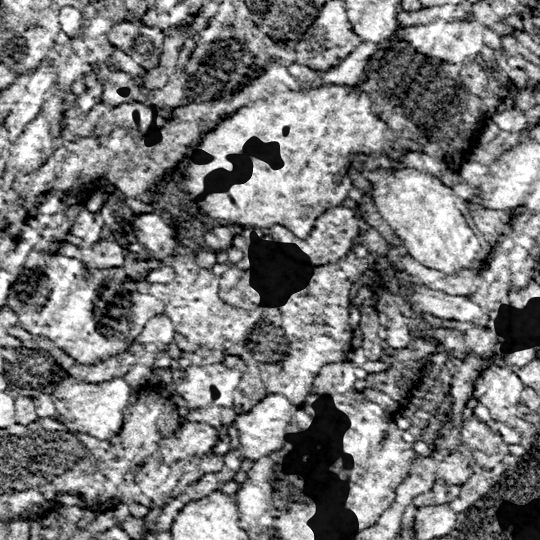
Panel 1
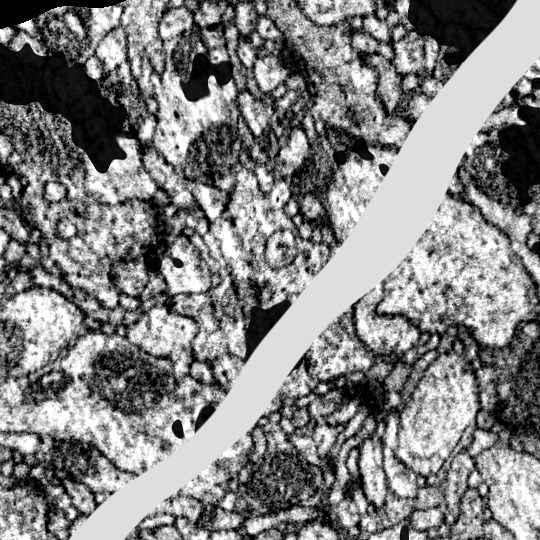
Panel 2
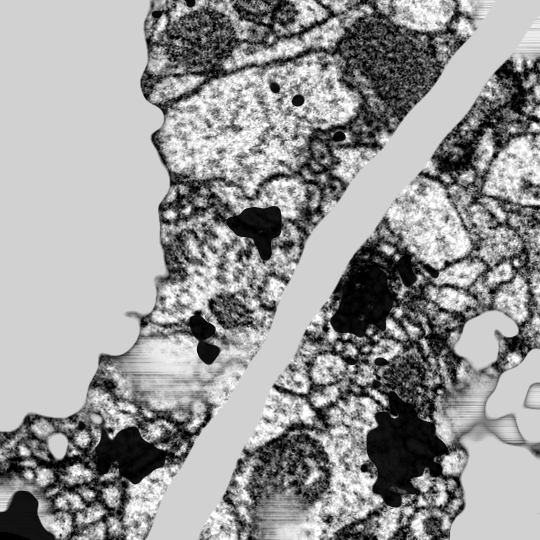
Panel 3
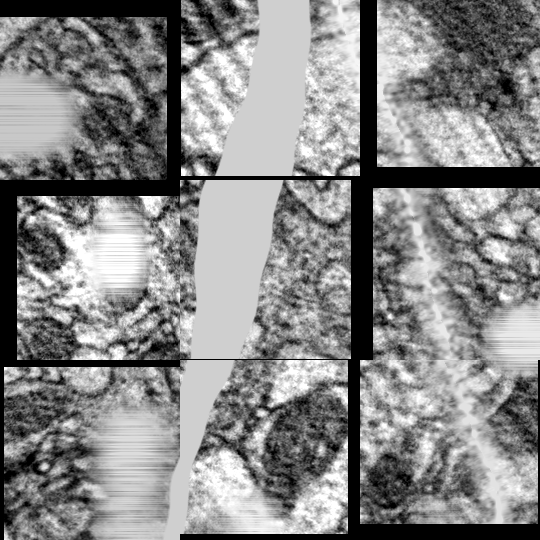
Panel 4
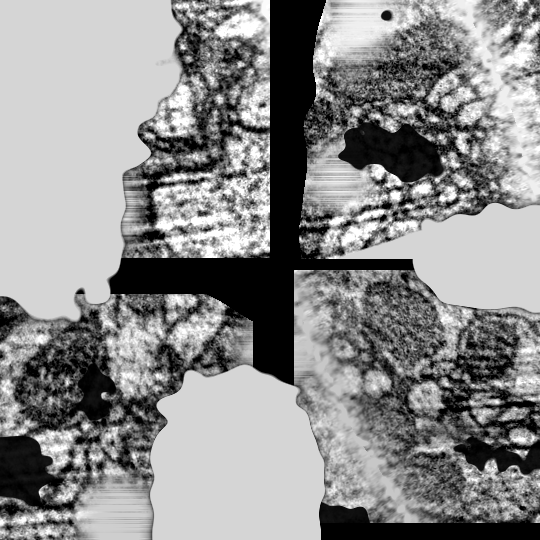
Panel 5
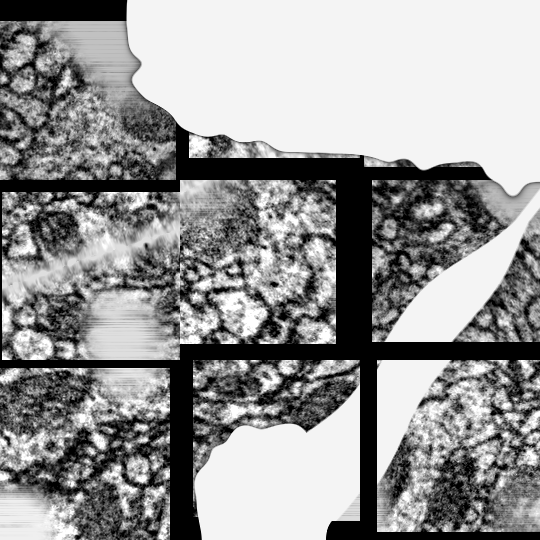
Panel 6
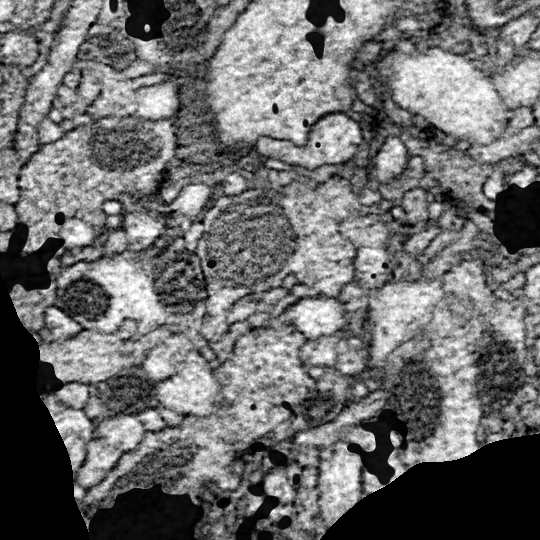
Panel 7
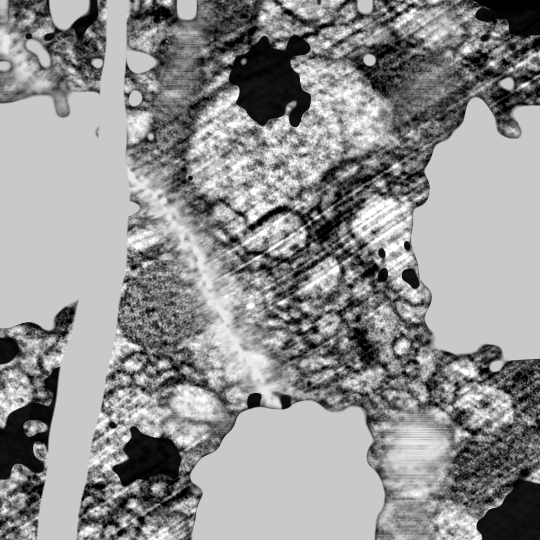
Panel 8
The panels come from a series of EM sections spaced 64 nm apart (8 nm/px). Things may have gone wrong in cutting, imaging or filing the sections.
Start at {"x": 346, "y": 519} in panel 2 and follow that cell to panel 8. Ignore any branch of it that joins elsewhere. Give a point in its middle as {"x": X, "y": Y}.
{"x": 428, "y": 359}

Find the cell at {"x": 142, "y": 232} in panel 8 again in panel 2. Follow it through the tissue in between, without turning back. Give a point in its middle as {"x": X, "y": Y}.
{"x": 293, "y": 153}

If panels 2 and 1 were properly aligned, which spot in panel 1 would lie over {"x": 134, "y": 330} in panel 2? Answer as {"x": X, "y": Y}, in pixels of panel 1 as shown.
{"x": 254, "y": 452}

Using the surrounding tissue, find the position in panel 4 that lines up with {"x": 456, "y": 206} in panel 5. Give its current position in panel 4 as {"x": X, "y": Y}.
{"x": 470, "y": 287}

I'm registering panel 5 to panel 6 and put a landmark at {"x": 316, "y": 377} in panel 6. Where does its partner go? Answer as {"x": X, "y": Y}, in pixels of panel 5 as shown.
{"x": 67, "y": 427}

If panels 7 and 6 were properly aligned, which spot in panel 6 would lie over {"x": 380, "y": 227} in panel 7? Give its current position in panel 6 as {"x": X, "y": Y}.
{"x": 380, "y": 263}

